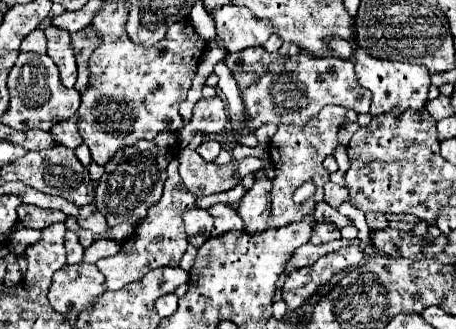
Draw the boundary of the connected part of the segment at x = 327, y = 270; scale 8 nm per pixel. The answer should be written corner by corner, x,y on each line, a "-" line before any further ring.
350,245
342,247
340,251
328,253
320,257
316,263
290,273
282,287
282,299
286,301
288,309
294,311
310,295
314,295
318,287
326,285
332,275
340,273
346,267
358,267
362,259
364,259
364,249
360,245

